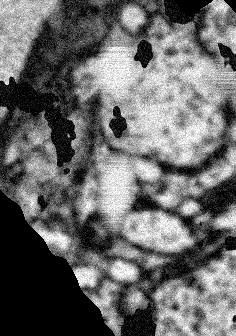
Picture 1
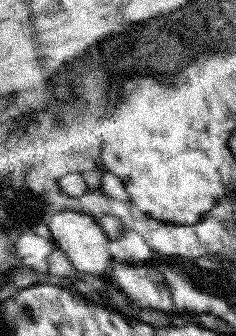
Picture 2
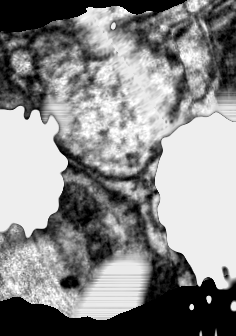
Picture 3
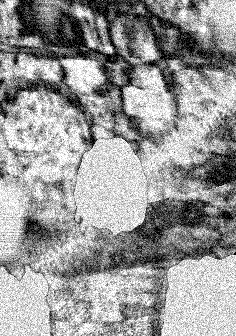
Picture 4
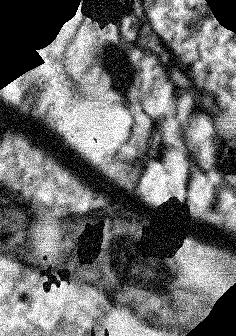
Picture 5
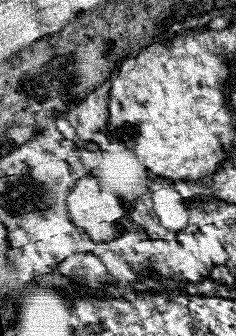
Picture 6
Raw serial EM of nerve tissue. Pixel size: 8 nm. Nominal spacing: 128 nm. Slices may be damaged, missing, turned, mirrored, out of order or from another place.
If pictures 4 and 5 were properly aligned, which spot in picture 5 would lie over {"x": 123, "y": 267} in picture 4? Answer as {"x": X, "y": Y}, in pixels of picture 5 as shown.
{"x": 81, "y": 280}

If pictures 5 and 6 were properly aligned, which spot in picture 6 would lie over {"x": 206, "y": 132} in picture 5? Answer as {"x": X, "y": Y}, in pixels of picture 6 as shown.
{"x": 107, "y": 275}

